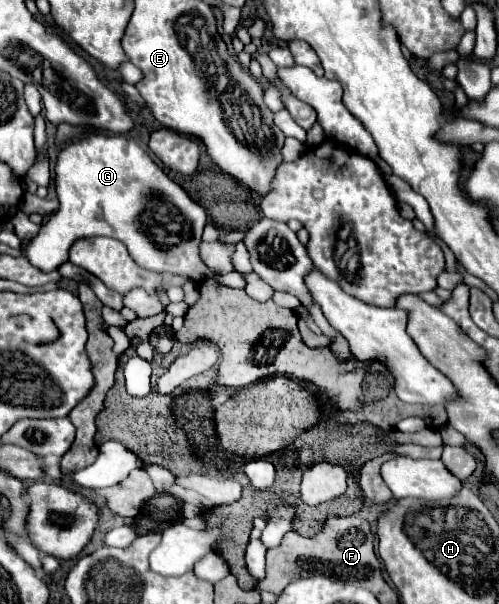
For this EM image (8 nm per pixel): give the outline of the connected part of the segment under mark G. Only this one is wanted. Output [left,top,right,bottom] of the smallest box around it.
[24,133,244,288]

